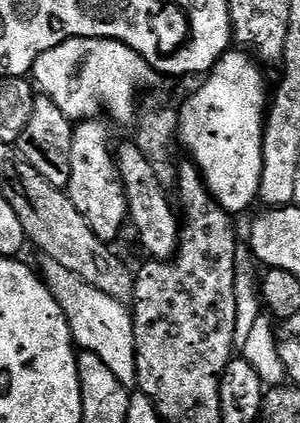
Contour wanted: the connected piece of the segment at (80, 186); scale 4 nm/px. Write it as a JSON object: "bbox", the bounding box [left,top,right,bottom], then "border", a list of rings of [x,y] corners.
{"bbox":[68,120,128,244],"border":[[[82,120],[74,127],[72,140],[72,176],[68,193],[72,204],[80,208],[80,216],[92,224],[92,232],[107,244],[128,222],[126,213],[126,193],[122,187],[122,177],[118,171],[115,151],[110,150],[110,130],[99,120]]]}

